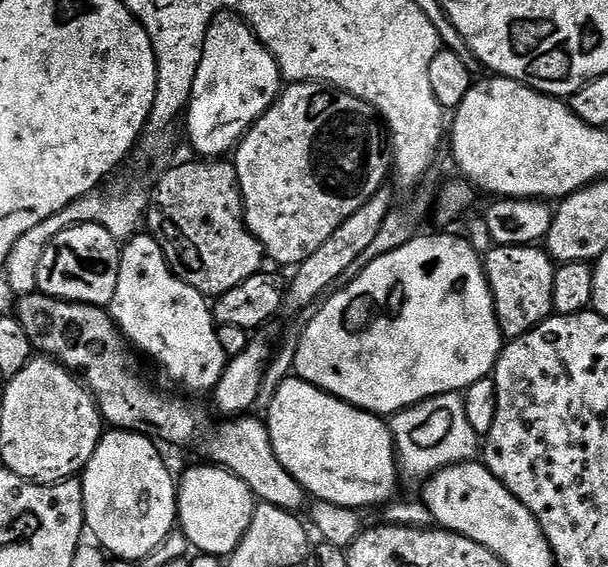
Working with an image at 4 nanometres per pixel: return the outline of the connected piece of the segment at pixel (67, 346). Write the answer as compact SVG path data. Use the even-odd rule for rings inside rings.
M32 294L18 297L17 315L25 334L29 334L31 347L62 364L72 373L81 375L82 383L95 397L99 414L112 429L139 432L156 442L187 444L199 428L199 416L191 404L173 400L151 390L144 378L131 365L132 349L115 327L110 311L94 304L71 304L52 296Z

